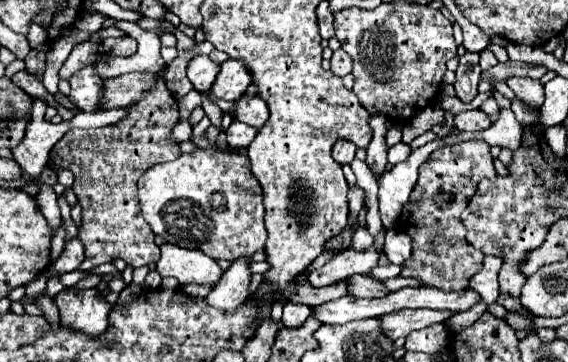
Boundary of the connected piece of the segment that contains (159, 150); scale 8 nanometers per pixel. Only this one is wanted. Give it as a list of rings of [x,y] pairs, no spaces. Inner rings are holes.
[[[163,72],[155,78],[155,86],[145,90],[139,102],[127,106],[129,114],[123,120],[93,130],[71,130],[51,150],[49,166],[53,170],[69,168],[75,174],[75,194],[83,208],[79,240],[85,246],[85,262],[81,270],[91,270],[115,258],[123,258],[133,268],[149,266],[161,256],[153,242],[155,234],[139,208],[137,180],[151,166],[175,160],[181,152],[177,142],[171,140],[171,128],[179,122],[177,100],[167,90]]]

